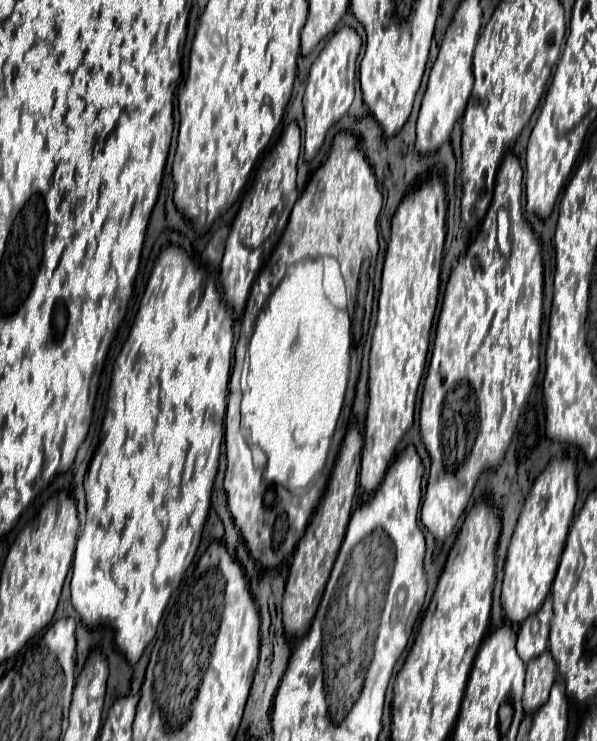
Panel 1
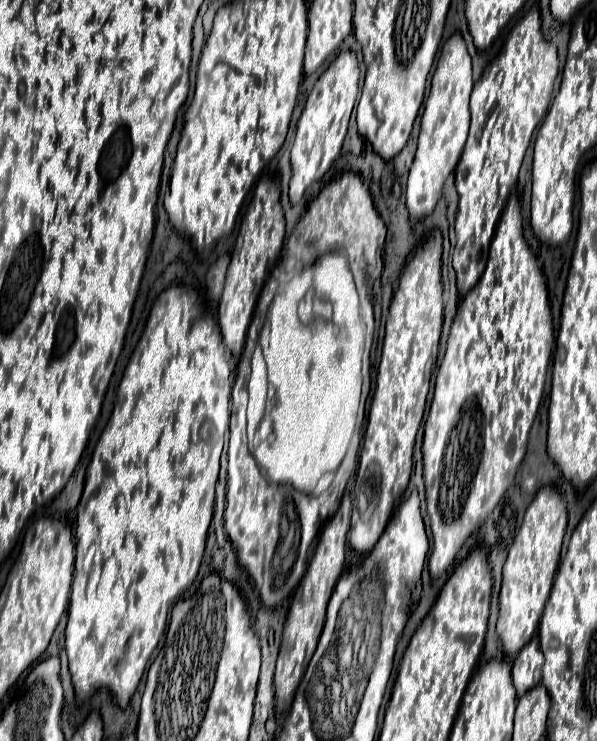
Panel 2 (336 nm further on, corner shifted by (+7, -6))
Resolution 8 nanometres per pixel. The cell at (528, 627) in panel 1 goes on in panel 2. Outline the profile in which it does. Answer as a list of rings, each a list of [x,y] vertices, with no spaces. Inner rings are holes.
[[[534,636],[516,656],[512,664],[512,680],[518,696],[524,696],[528,688],[534,688],[542,678],[544,656],[538,644],[538,636]]]

